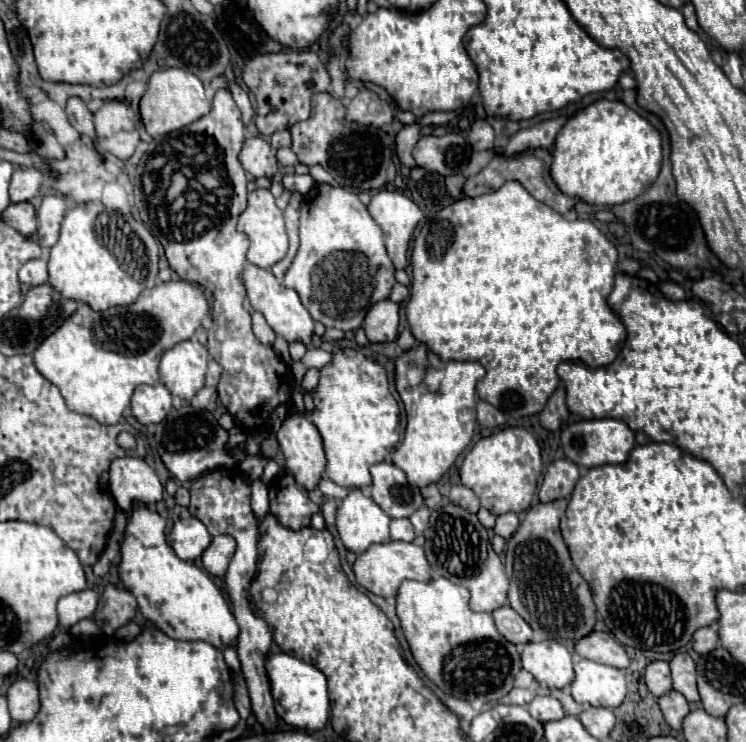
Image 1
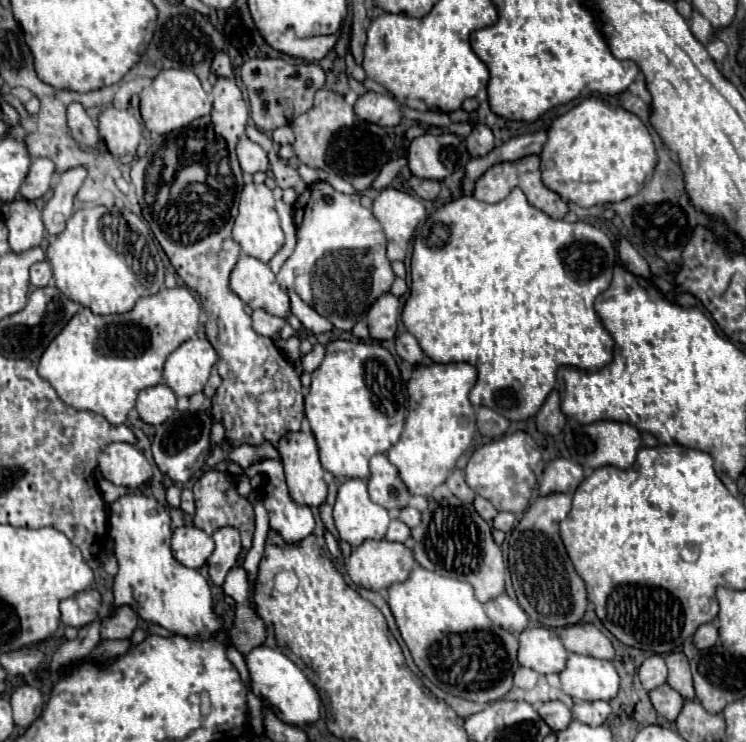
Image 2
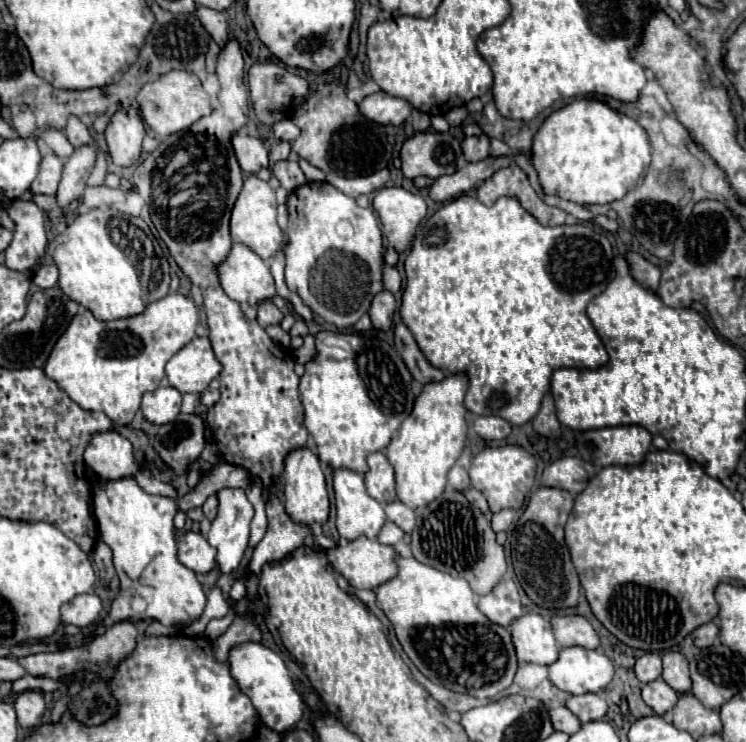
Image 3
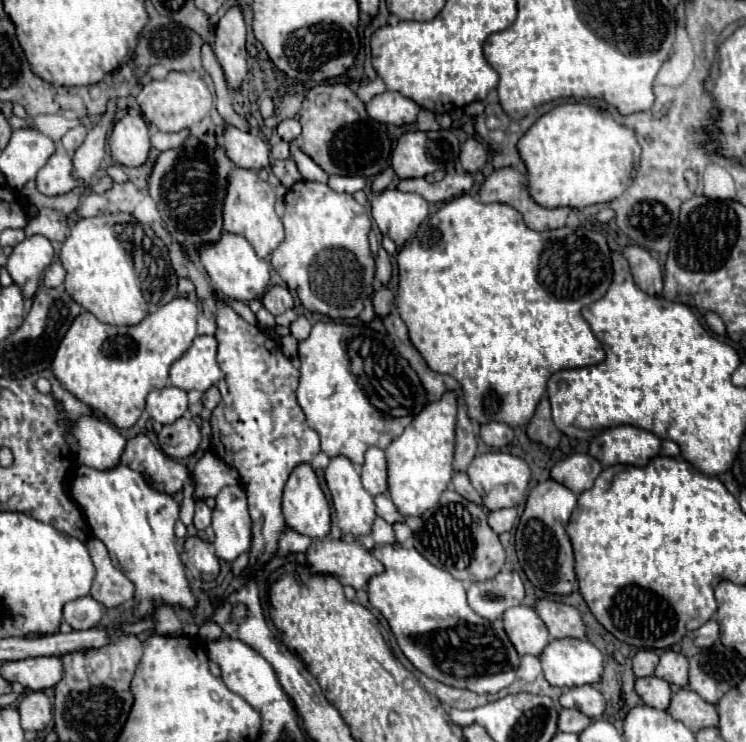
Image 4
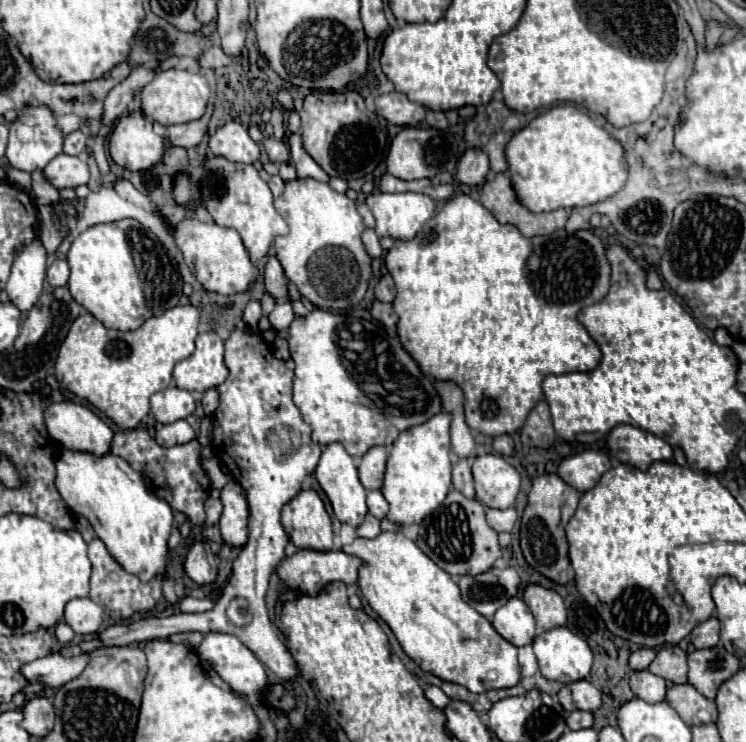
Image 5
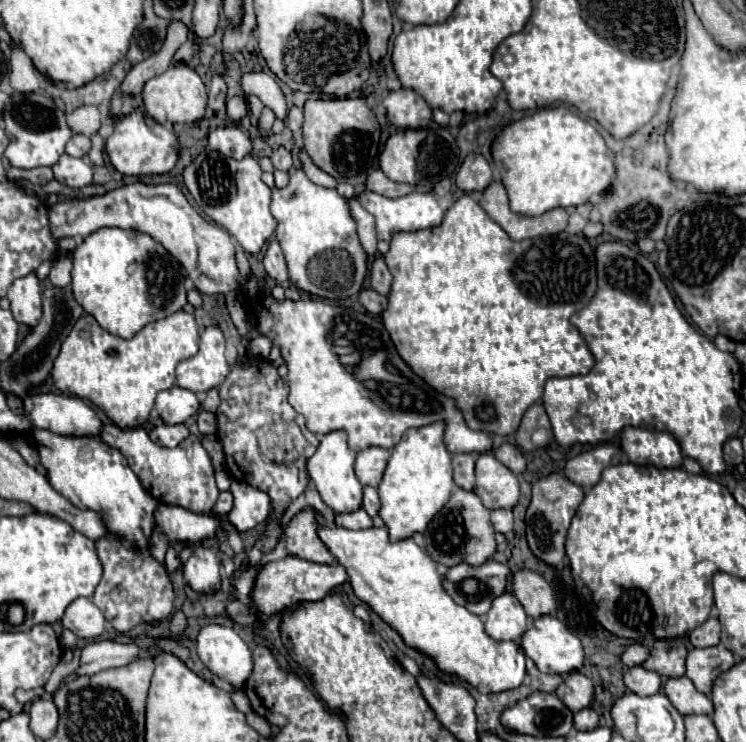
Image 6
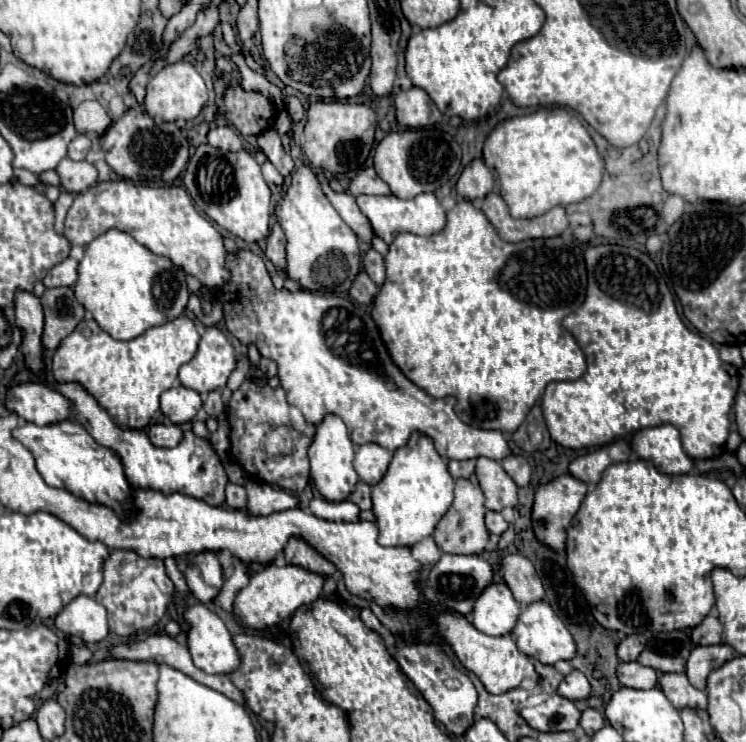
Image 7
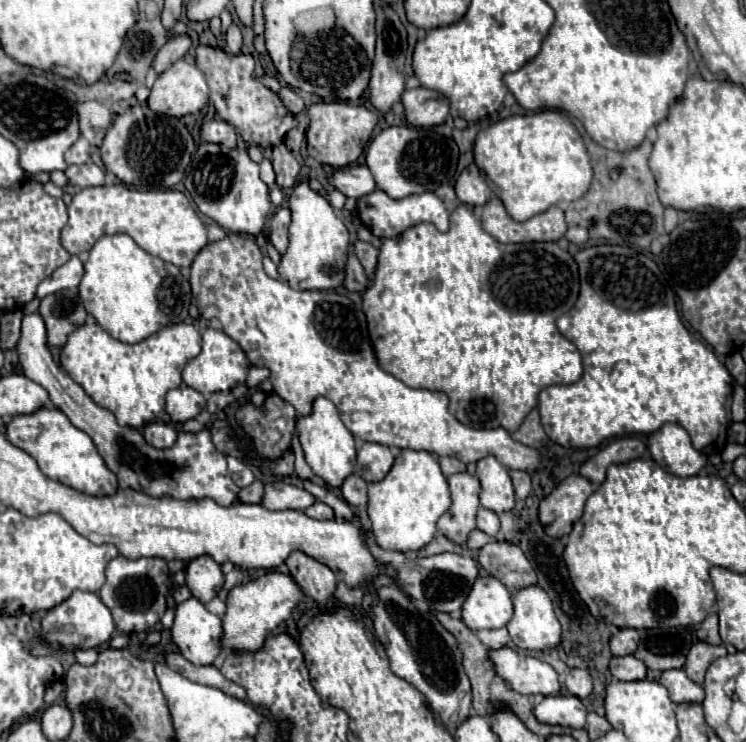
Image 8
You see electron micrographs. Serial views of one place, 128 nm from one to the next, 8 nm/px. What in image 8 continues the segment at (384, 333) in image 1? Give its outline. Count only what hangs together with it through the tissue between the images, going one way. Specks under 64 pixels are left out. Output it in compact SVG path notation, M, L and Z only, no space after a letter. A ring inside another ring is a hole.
M358 240L358 242L354 244L354 254L358 256L360 264L364 266L364 272L372 278L374 272L376 272L376 264L378 264L378 250L376 250L372 244Z

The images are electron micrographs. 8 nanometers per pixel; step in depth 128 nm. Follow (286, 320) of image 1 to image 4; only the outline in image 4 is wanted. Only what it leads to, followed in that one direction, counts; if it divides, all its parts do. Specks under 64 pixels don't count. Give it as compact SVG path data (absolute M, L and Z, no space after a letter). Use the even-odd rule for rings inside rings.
M226 232L220 238L220 244L212 244L212 248L204 248L204 252L200 252L200 262L210 274L214 288L224 298L250 302L254 298L262 298L266 288L270 286L270 264L266 260L260 260L250 242L242 236Z

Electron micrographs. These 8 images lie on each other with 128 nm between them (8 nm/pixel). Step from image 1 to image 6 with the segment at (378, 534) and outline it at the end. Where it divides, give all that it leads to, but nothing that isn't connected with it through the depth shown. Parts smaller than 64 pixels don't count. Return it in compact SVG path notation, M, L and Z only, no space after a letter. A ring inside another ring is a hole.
M336 430L322 438L316 454L308 460L308 472L316 484L318 494L336 514L348 514L362 506L362 484L354 474L354 456L356 454L346 444L346 434Z

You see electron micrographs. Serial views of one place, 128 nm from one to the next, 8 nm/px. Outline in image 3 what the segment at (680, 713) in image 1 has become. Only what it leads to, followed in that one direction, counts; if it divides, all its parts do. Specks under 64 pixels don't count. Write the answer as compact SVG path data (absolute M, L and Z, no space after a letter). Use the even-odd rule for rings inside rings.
M654 680L652 684L646 684L642 688L642 698L658 716L670 712L678 702L678 694L664 680Z

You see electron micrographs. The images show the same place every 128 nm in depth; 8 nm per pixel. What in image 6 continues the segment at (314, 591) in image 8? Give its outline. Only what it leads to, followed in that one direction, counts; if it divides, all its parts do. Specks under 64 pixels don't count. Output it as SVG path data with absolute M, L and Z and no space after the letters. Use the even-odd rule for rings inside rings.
M304 508L292 516L292 520L284 526L286 548L290 554L300 556L304 560L332 564L334 556L328 546L318 536L320 520L314 508Z

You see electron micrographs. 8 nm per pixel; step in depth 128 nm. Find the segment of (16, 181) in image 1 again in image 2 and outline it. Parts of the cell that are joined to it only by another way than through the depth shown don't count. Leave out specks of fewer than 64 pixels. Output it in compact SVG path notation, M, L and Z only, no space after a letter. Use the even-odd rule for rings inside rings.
M48 158L32 160L28 176L24 178L24 182L20 186L20 196L26 198L26 200L42 198L52 186L52 178L54 178L52 160L48 160Z

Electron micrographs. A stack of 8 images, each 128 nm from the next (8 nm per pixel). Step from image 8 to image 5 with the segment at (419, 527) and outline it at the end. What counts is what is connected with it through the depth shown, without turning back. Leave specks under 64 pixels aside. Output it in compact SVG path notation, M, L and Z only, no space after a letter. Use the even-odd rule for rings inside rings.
M440 412L426 420L424 424L412 426L404 430L392 444L388 466L386 466L386 478L382 486L384 498L390 502L388 520L400 526L420 524L424 516L434 512L442 502L444 496L450 492L450 420L452 416L448 412Z

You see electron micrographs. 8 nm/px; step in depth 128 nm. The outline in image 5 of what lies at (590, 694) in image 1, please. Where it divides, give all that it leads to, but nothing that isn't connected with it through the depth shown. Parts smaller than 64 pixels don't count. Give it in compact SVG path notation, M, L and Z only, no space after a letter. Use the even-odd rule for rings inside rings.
M554 628L536 636L532 648L546 680L570 684L590 676L592 648L568 628Z

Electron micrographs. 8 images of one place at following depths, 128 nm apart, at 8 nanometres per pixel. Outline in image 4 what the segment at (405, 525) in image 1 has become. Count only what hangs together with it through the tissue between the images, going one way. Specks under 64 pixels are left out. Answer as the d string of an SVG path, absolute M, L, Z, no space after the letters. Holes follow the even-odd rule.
M376 518L370 536L374 538L374 542L376 542L378 546L382 546L382 544L392 544L392 542L396 540L396 538L394 538L394 528L392 528L392 524L388 524L388 522L382 520L382 518Z

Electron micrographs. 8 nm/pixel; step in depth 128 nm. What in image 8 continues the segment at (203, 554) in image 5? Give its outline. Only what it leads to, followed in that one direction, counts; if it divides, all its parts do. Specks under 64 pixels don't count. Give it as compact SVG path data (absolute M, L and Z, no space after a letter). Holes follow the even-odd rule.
M198 556L186 568L186 586L200 602L210 602L224 586L220 564L212 556Z

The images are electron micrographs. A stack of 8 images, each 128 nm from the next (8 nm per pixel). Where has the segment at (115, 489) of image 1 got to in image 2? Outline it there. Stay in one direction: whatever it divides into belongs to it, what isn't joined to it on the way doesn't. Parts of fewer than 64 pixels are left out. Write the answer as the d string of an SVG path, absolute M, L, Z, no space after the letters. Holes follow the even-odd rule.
M110 444L104 452L100 452L98 468L106 480L130 490L152 482L150 462L132 444Z

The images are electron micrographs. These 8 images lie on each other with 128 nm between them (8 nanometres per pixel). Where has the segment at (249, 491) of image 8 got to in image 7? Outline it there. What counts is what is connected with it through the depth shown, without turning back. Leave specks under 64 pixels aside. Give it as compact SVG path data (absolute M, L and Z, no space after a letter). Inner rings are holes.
M236 484L226 486L226 506L240 508L240 510L246 506L246 492L242 486L236 486Z

